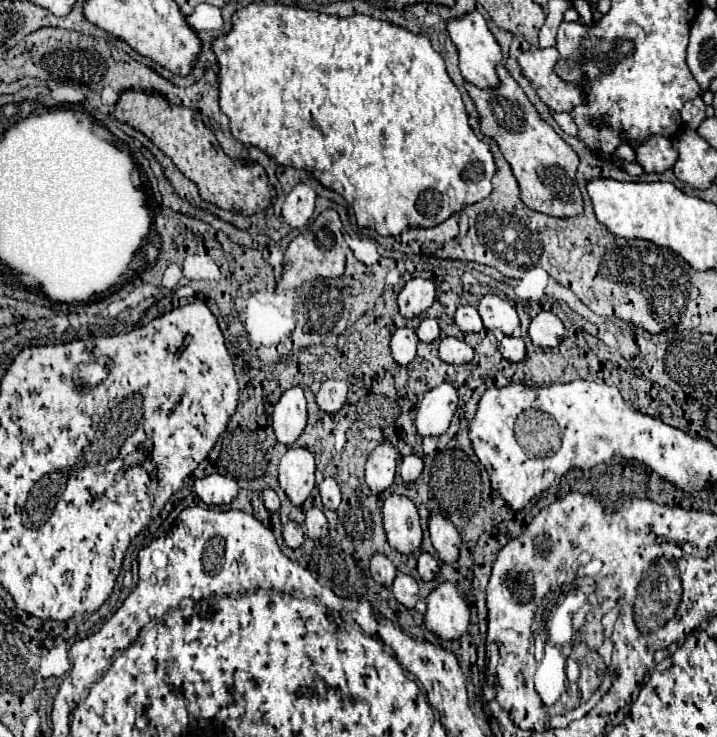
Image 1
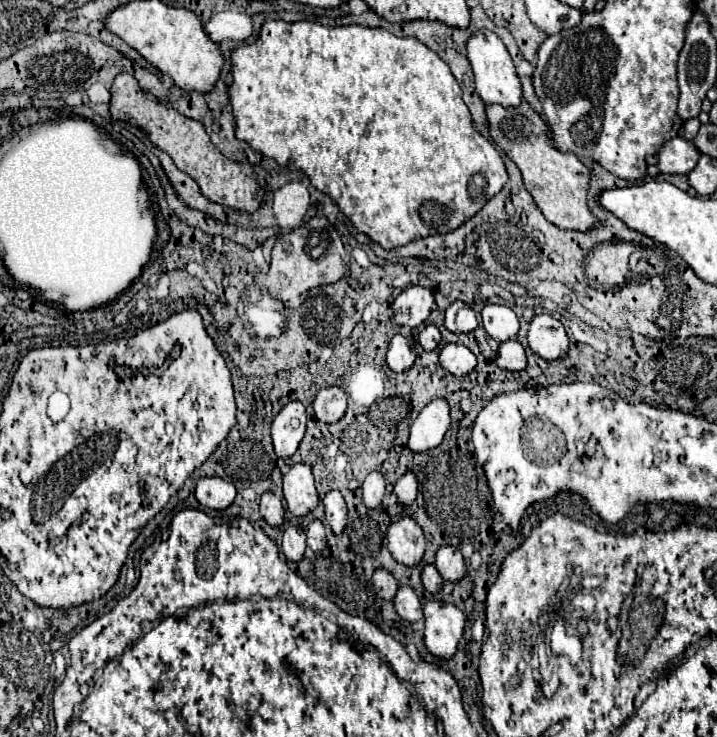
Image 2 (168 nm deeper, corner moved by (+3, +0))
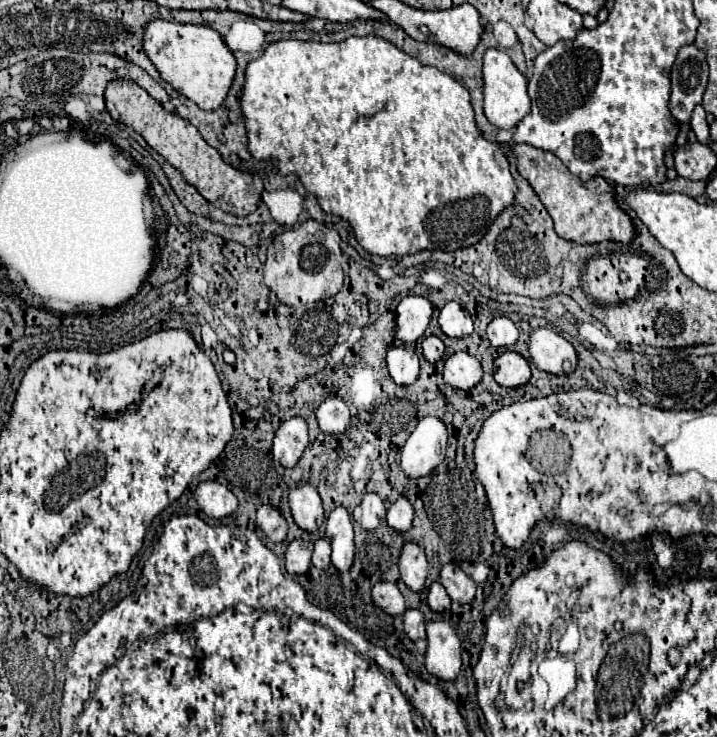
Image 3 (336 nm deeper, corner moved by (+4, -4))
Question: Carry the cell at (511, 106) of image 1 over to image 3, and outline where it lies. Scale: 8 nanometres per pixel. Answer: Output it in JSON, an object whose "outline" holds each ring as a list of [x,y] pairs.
{"outline":[[[524,143],[514,145],[514,153],[518,157],[518,173],[542,199],[546,211],[554,221],[554,229],[562,239],[582,245],[594,245],[600,241],[630,243],[638,235],[628,213],[624,213],[616,205],[614,187],[606,179],[592,179],[590,183],[582,183],[554,153]]]}

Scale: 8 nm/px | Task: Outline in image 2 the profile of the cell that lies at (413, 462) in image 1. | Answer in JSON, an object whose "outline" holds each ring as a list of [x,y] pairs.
{"outline":[[[407,471],[407,473],[395,483],[393,493],[397,495],[399,503],[403,503],[403,505],[409,505],[409,503],[415,501],[415,497],[417,497],[417,479],[415,479],[413,471]]]}

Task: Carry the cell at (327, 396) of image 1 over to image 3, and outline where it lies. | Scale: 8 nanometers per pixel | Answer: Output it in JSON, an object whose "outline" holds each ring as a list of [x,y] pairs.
{"outline":[[[340,397],[326,399],[318,407],[316,417],[318,417],[318,425],[320,425],[322,433],[326,433],[326,435],[340,435],[340,433],[344,433],[344,429],[350,423],[348,405]]]}

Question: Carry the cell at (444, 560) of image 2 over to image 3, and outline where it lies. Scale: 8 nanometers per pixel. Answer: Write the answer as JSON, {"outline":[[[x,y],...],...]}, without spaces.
{"outline":[[[452,563],[444,565],[442,573],[440,573],[440,583],[448,591],[450,599],[460,605],[470,603],[474,599],[476,583],[458,565],[452,565]]]}

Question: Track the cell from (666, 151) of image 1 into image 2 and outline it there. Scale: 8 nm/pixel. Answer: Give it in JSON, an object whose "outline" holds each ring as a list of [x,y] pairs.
{"outline":[[[675,137],[663,143],[663,147],[657,153],[657,169],[661,173],[687,173],[691,167],[695,167],[699,157],[699,151],[693,141]]]}

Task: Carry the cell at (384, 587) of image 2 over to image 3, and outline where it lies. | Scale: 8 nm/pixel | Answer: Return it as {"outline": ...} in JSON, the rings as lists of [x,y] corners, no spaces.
{"outline":[[[376,583],[372,589],[374,603],[384,609],[388,615],[402,615],[406,611],[404,597],[394,583]]]}

